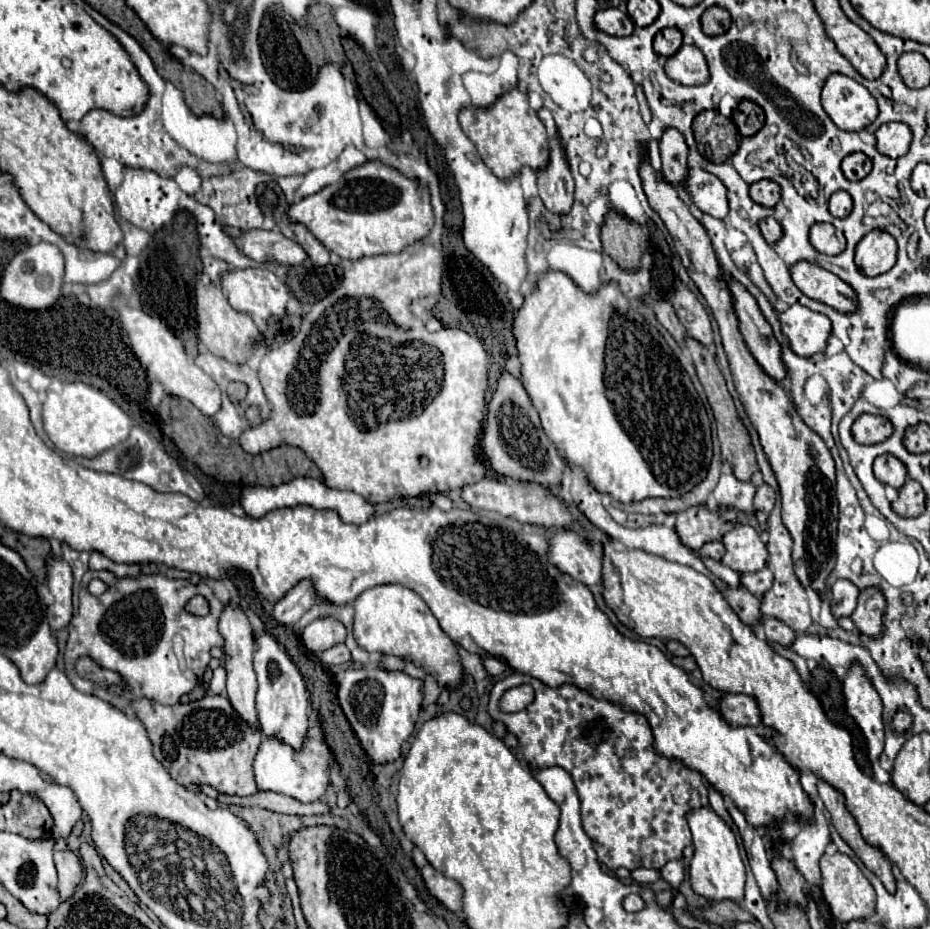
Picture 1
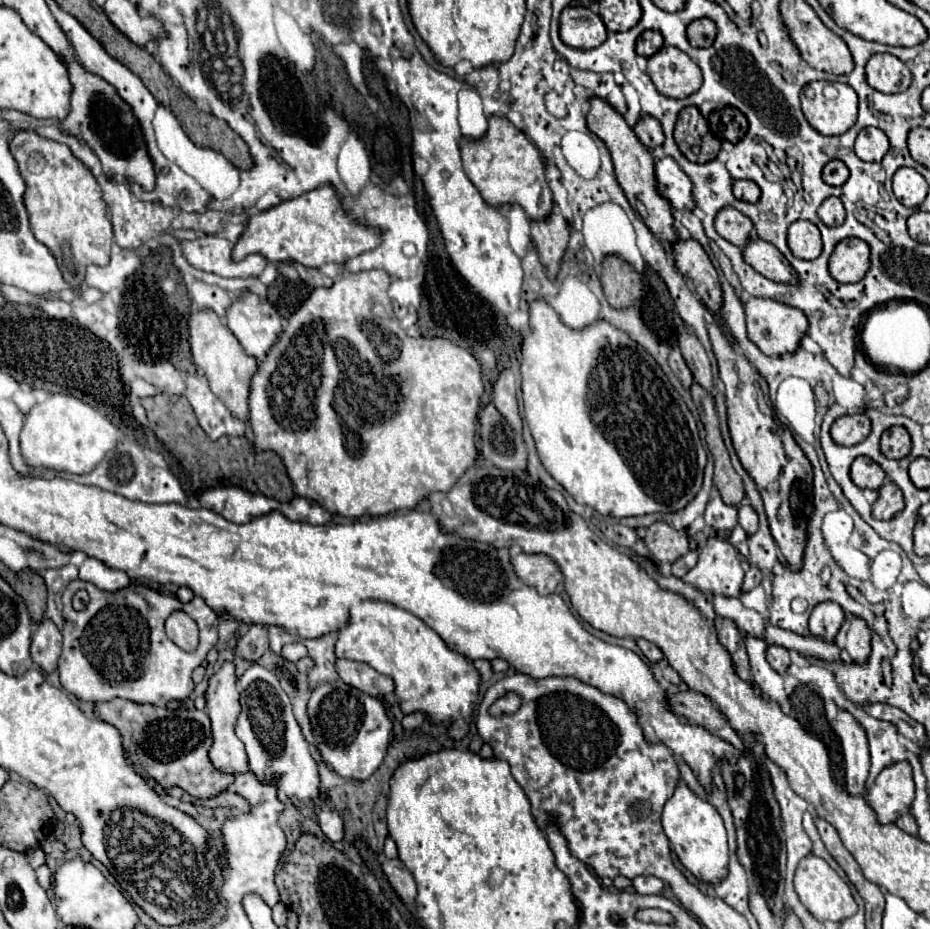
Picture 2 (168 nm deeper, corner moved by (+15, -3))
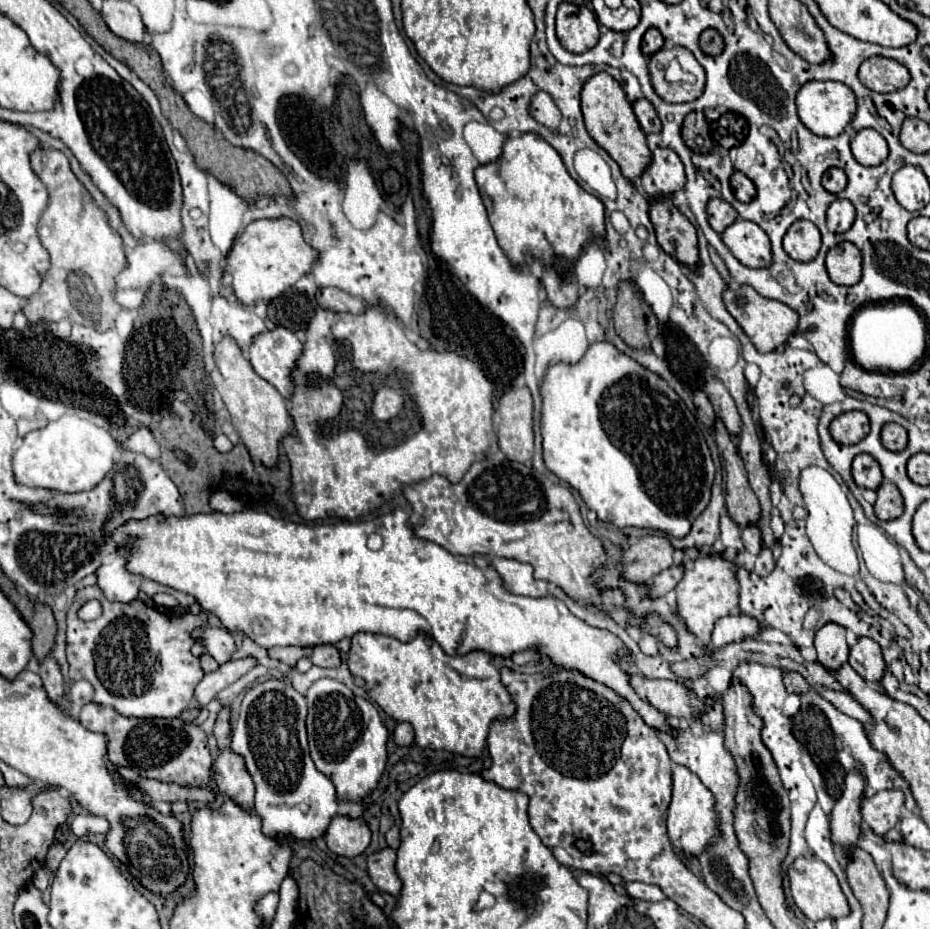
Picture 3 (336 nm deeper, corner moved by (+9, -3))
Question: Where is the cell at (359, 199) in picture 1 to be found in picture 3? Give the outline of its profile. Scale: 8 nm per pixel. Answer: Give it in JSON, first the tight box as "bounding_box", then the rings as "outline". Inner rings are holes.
{"bounding_box":[226,217,318,305],"outline":[[[278,217],[278,219],[256,219],[252,221],[244,233],[236,239],[236,245],[232,245],[228,257],[226,257],[226,271],[232,275],[232,287],[236,291],[236,297],[244,305],[254,305],[258,299],[274,299],[280,293],[284,293],[290,285],[294,285],[302,275],[312,271],[312,265],[318,261],[318,251],[308,245],[302,237],[302,225],[290,217]]]}

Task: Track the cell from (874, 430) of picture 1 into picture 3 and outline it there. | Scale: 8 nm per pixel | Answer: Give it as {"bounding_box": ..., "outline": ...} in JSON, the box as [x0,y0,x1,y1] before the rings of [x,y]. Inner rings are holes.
{"bounding_box":[830,411,870,445],"outline":[[[848,411],[838,415],[830,423],[830,435],[840,445],[854,445],[862,441],[870,433],[868,415],[862,411]]]}

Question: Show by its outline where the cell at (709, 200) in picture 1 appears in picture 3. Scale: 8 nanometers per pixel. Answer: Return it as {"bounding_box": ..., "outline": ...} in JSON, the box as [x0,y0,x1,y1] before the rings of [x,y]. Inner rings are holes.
{"bounding_box":[642,149,686,197],"outline":[[[656,149],[652,153],[652,163],[642,175],[642,189],[648,197],[672,195],[686,185],[684,165],[678,161],[678,155],[672,149]]]}

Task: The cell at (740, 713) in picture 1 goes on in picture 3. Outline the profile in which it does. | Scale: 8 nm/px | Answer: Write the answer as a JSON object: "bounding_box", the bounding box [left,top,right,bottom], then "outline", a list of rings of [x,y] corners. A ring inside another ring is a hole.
{"bounding_box":[630,673,706,719],"outline":[[[634,673],[630,679],[632,687],[640,695],[640,699],[654,705],[668,717],[696,719],[706,713],[704,701],[694,695],[684,683],[678,681],[660,681],[660,679],[644,679]]]}

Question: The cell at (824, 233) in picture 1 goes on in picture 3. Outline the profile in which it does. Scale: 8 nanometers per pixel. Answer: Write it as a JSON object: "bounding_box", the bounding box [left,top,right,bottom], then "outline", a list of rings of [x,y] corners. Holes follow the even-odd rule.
{"bounding_box":[784,219,820,261],"outline":[[[800,219],[784,235],[784,251],[796,261],[812,261],[820,251],[820,231],[812,221]]]}

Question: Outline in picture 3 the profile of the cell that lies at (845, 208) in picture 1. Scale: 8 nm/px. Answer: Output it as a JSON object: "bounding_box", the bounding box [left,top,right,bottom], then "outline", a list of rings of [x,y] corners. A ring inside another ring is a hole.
{"bounding_box":[826,199,856,233],"outline":[[[836,199],[830,207],[828,207],[828,215],[826,215],[826,223],[828,229],[832,233],[844,233],[852,227],[856,219],[856,211],[854,205],[848,199]]]}

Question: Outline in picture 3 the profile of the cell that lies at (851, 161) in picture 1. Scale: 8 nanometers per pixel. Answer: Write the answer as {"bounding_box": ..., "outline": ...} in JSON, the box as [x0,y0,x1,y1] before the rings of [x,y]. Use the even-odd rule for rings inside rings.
{"bounding_box":[822,167,848,193],"outline":[[[838,167],[828,169],[828,171],[824,173],[824,177],[822,177],[822,185],[824,185],[824,189],[830,191],[830,193],[840,193],[840,191],[844,191],[846,183],[848,183],[848,177],[846,177],[846,173],[844,173],[842,169],[838,169]]]}

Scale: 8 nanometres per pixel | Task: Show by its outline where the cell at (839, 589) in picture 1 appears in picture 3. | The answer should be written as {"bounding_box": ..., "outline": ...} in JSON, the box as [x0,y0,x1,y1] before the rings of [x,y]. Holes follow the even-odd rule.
{"bounding_box":[814,621,848,669],"outline":[[[828,621],[816,631],[814,647],[818,651],[818,663],[826,669],[838,669],[848,661],[848,643],[846,643],[846,627]]]}

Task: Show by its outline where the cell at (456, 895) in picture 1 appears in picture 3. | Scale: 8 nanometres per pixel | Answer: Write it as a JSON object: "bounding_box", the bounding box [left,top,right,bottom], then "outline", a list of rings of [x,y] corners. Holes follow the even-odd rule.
{"bounding_box":[368,847,402,897],"outline":[[[386,847],[368,857],[368,873],[380,891],[400,897],[402,881],[396,873],[396,851]]]}

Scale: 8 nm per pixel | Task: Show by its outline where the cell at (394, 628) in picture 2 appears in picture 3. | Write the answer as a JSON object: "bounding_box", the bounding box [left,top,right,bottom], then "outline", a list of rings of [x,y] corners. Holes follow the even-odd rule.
{"bounding_box":[348,633,516,757],"outline":[[[369,633],[356,634],[348,651],[348,667],[352,675],[366,681],[366,693],[380,705],[392,719],[408,721],[416,731],[416,745],[432,749],[448,749],[466,757],[480,755],[486,745],[488,725],[496,717],[510,717],[516,705],[510,701],[506,687],[500,681],[492,657],[484,651],[472,651],[466,657],[450,657],[428,633],[418,633],[412,641],[398,641],[394,637],[377,637]]]}

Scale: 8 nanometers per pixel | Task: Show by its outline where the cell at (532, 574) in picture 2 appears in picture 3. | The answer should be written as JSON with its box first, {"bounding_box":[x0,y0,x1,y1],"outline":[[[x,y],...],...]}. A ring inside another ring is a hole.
{"bounding_box":[490,557,548,597],"outline":[[[494,557],[490,561],[502,575],[506,589],[510,589],[512,593],[528,595],[528,597],[544,597],[548,593],[548,581],[534,579],[532,565],[506,557]]]}

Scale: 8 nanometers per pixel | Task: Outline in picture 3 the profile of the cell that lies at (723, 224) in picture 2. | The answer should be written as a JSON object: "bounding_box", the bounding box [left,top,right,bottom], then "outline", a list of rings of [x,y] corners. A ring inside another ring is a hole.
{"bounding_box":[706,199,738,233],"outline":[[[710,199],[706,211],[708,211],[710,227],[718,233],[722,233],[726,227],[730,227],[738,219],[738,211],[722,199]]]}

